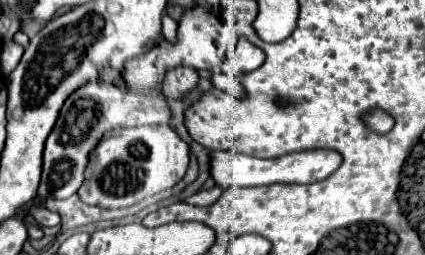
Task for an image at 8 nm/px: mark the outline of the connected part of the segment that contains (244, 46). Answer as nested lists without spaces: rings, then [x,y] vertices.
[[[243,36],[237,40],[235,56],[237,56],[237,62],[239,62],[239,74],[245,74],[245,72],[259,68],[265,60],[265,52],[261,48],[257,48],[255,44],[251,44],[249,40],[245,40]]]

